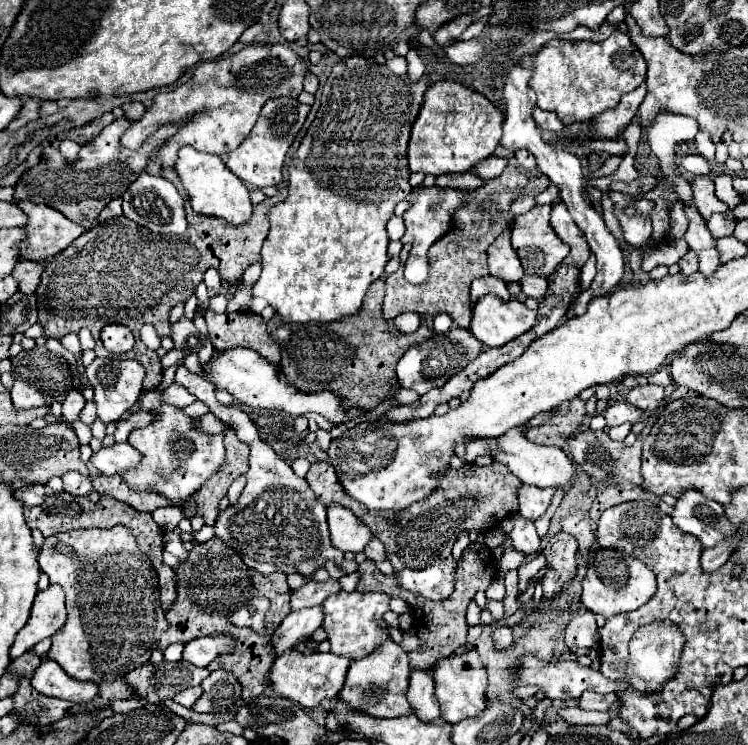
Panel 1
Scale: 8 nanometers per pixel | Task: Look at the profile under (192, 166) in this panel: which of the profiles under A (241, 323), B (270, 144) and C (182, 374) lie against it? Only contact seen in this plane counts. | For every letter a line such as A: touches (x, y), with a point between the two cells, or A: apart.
A: apart
B: touches (237, 176)
C: apart

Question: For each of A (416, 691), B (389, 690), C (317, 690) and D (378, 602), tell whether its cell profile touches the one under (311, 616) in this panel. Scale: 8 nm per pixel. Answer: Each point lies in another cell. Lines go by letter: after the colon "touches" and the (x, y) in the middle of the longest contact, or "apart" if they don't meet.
A: apart
B: apart
C: touches (293, 645)
D: touches (323, 615)

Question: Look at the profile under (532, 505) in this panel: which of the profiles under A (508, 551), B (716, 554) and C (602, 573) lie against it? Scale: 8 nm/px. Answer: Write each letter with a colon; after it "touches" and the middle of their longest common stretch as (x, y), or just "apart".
A: apart
B: apart
C: apart

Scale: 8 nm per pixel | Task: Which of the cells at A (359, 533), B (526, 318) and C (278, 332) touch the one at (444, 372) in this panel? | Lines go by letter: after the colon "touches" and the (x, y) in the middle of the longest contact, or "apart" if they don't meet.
A: apart
B: touches (475, 337)
C: touches (403, 354)

